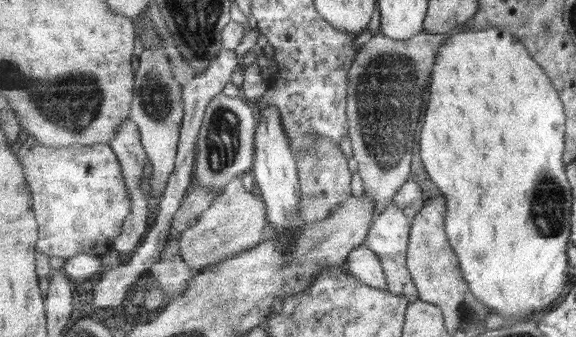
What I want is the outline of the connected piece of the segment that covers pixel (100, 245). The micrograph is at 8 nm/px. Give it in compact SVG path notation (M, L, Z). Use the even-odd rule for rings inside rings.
M29 135L17 156L25 167L30 189L34 191L33 208L39 223L39 252L67 260L78 254L102 256L113 249L116 238L123 232L123 223L133 209L133 198L122 175L121 160L111 145L52 148L40 144Z

